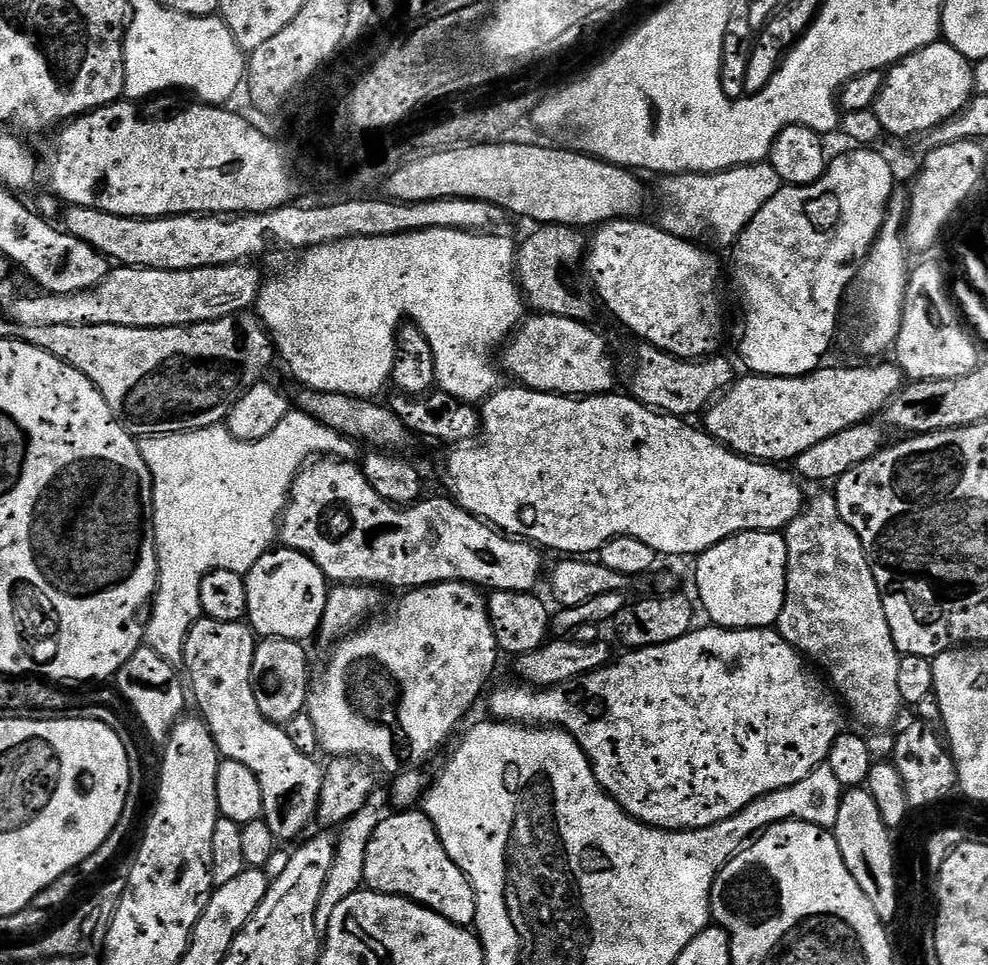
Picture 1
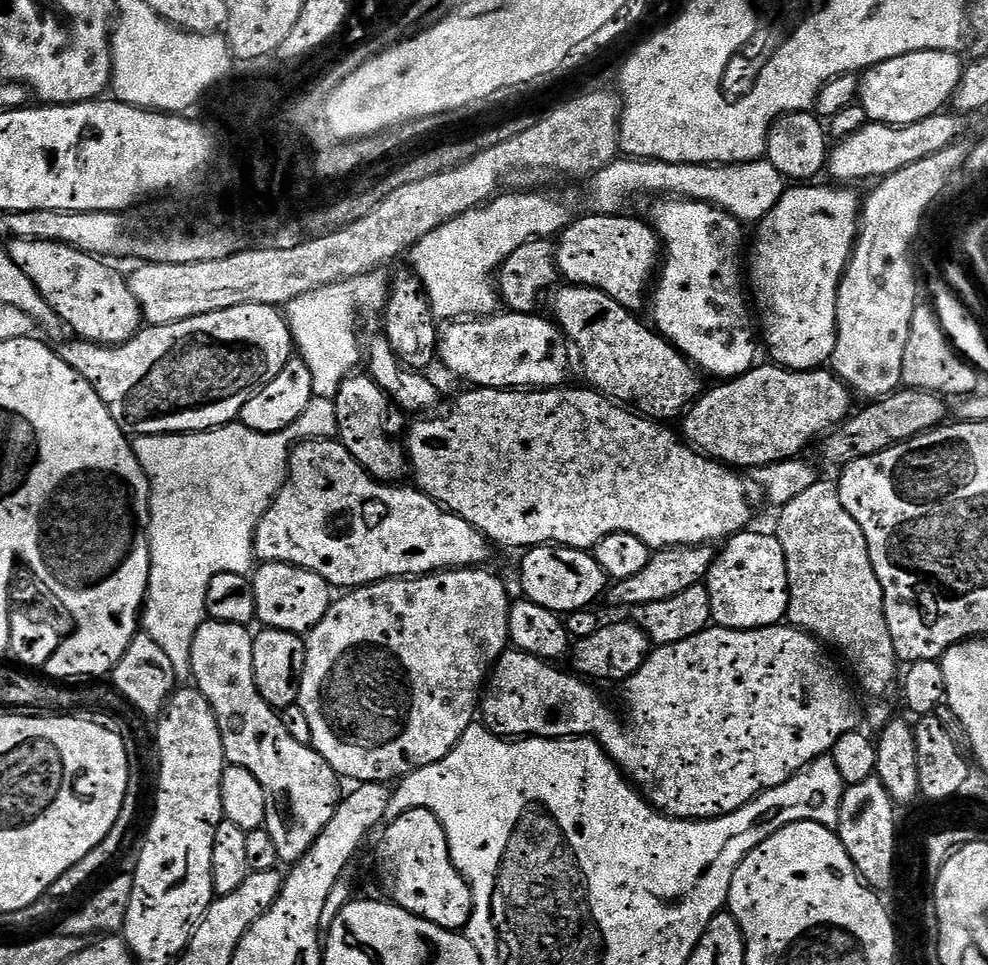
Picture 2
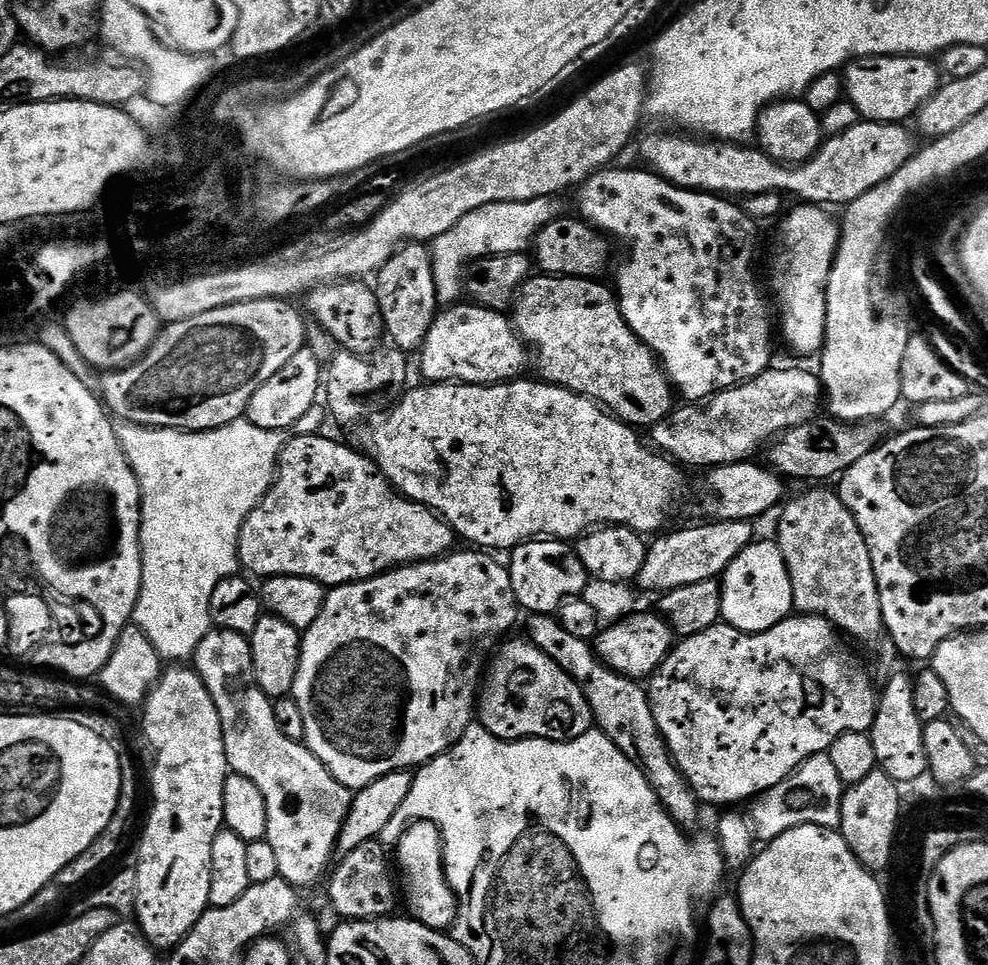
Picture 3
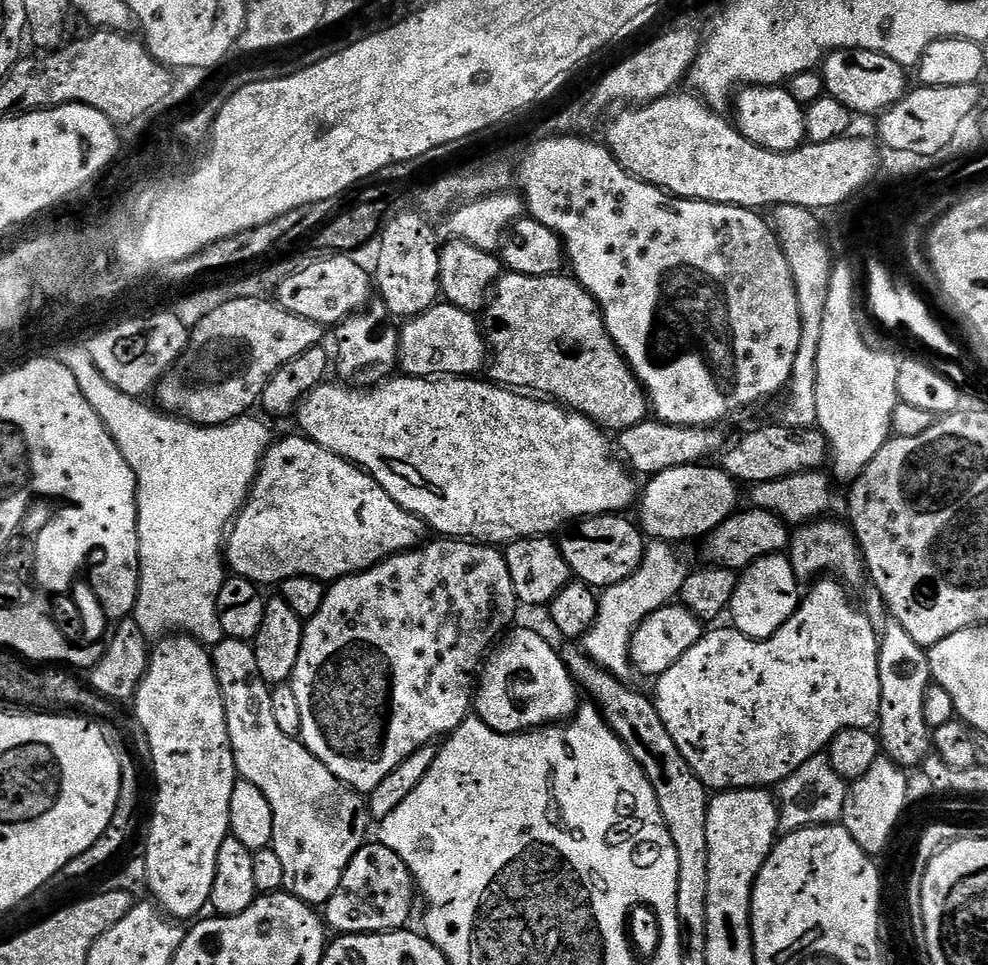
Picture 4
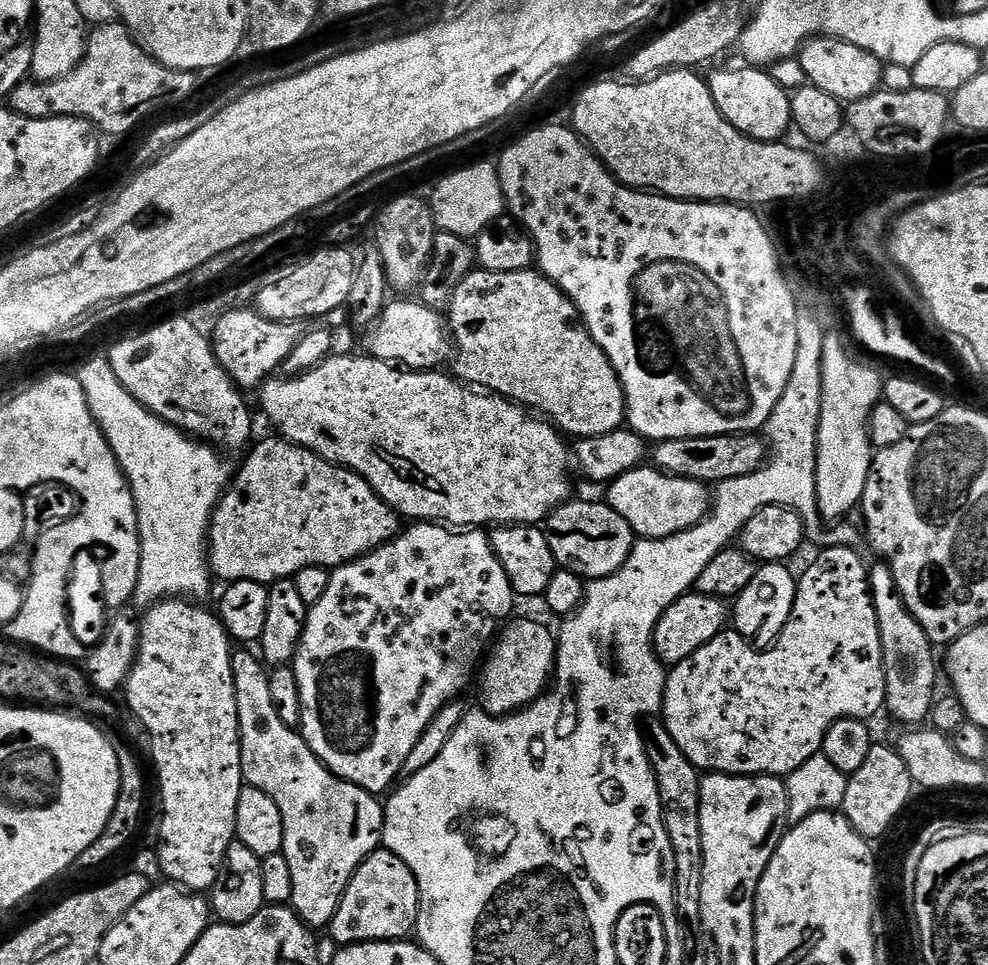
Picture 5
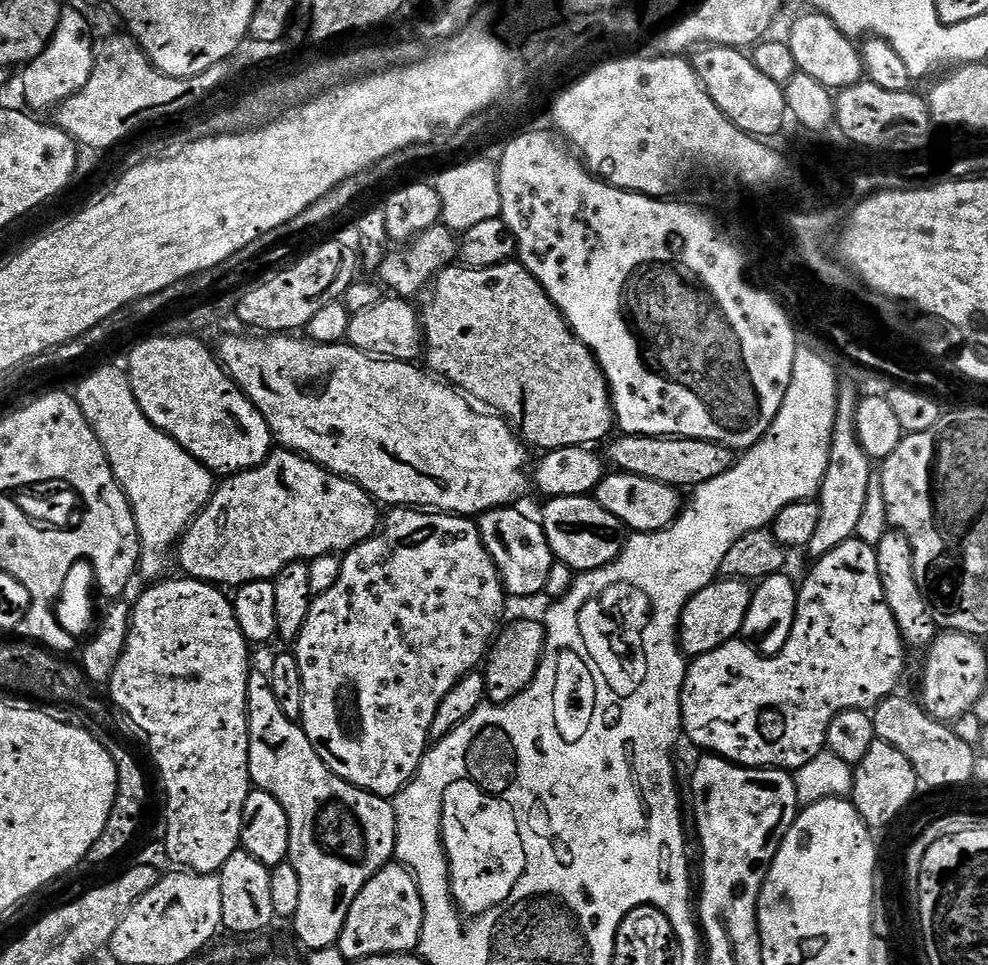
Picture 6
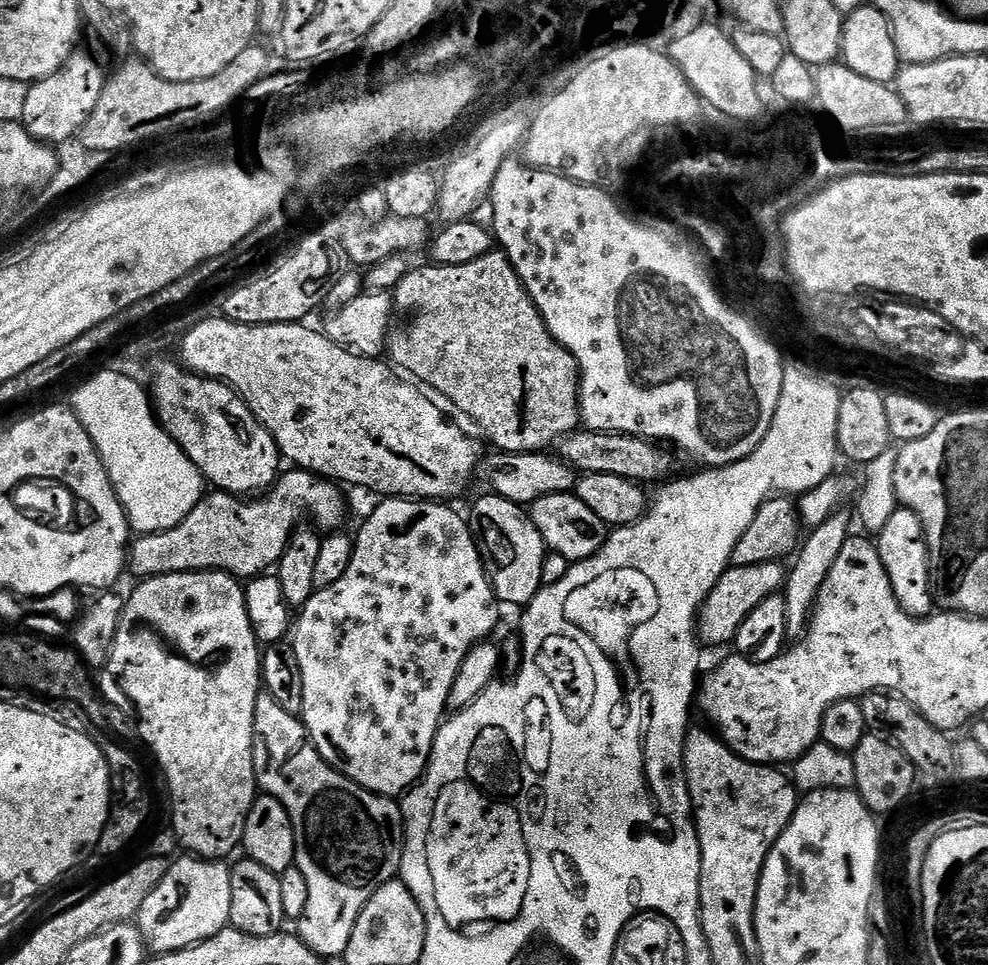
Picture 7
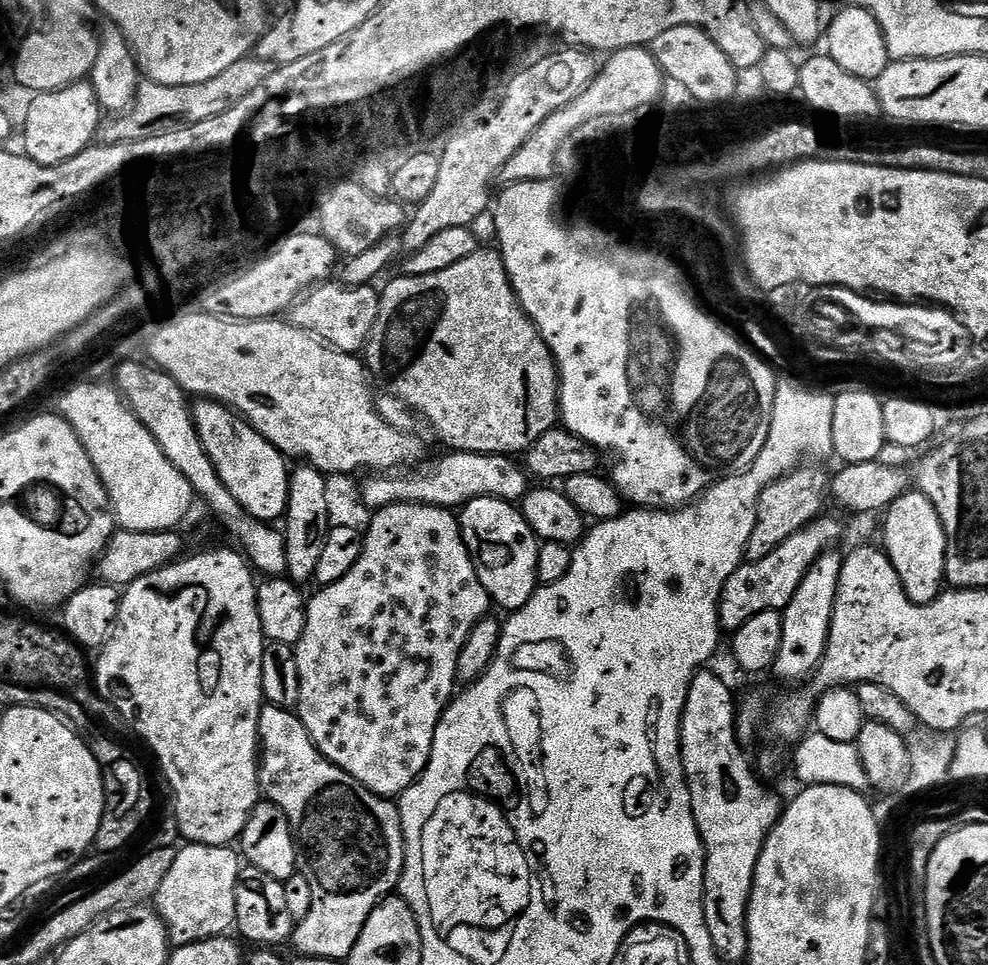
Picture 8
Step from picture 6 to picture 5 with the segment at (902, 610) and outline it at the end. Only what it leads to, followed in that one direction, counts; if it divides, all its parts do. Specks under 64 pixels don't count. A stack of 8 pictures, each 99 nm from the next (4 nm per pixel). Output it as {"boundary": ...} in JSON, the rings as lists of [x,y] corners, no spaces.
{"boundary":[[[876,562],[868,573],[868,585],[872,588],[872,601],[878,614],[878,628],[882,638],[882,654],[884,655],[884,673],[886,674],[886,708],[892,711],[904,726],[920,726],[931,717],[932,706],[937,699],[936,692],[936,652],[926,630],[916,621],[914,614],[905,606],[900,597],[898,582],[894,580],[892,568],[887,562]]]}

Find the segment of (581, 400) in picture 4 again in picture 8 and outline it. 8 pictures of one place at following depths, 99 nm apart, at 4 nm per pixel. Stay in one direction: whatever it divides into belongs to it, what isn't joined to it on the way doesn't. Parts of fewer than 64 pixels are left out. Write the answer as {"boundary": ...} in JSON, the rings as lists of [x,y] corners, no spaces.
{"boundary":[[[478,250],[470,254],[470,258],[462,258],[458,266],[450,266],[450,270],[438,270],[438,274],[425,276],[397,275],[397,280],[389,282],[380,292],[380,317],[376,319],[374,330],[368,336],[366,345],[366,368],[380,380],[388,380],[393,376],[392,388],[396,396],[408,408],[413,408],[420,416],[428,419],[428,424],[449,444],[449,449],[458,452],[494,452],[497,454],[523,454],[528,447],[546,430],[557,427],[560,410],[560,378],[558,365],[552,358],[552,352],[546,346],[542,334],[537,330],[536,324],[524,313],[520,299],[512,289],[510,278],[506,274],[504,259],[499,251],[484,252]]]}

